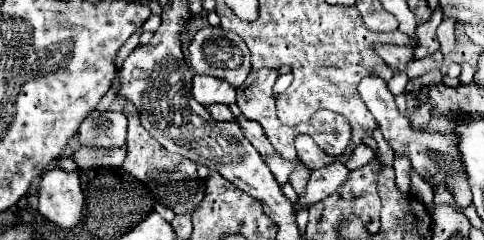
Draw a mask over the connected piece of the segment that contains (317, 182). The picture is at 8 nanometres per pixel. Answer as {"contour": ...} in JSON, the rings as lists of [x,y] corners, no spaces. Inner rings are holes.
{"contour":[[[339,161],[321,167],[317,171],[311,171],[309,185],[305,193],[299,197],[299,203],[295,207],[309,207],[311,203],[329,197],[335,189],[339,189],[347,181],[347,177],[349,177],[349,169]]]}

